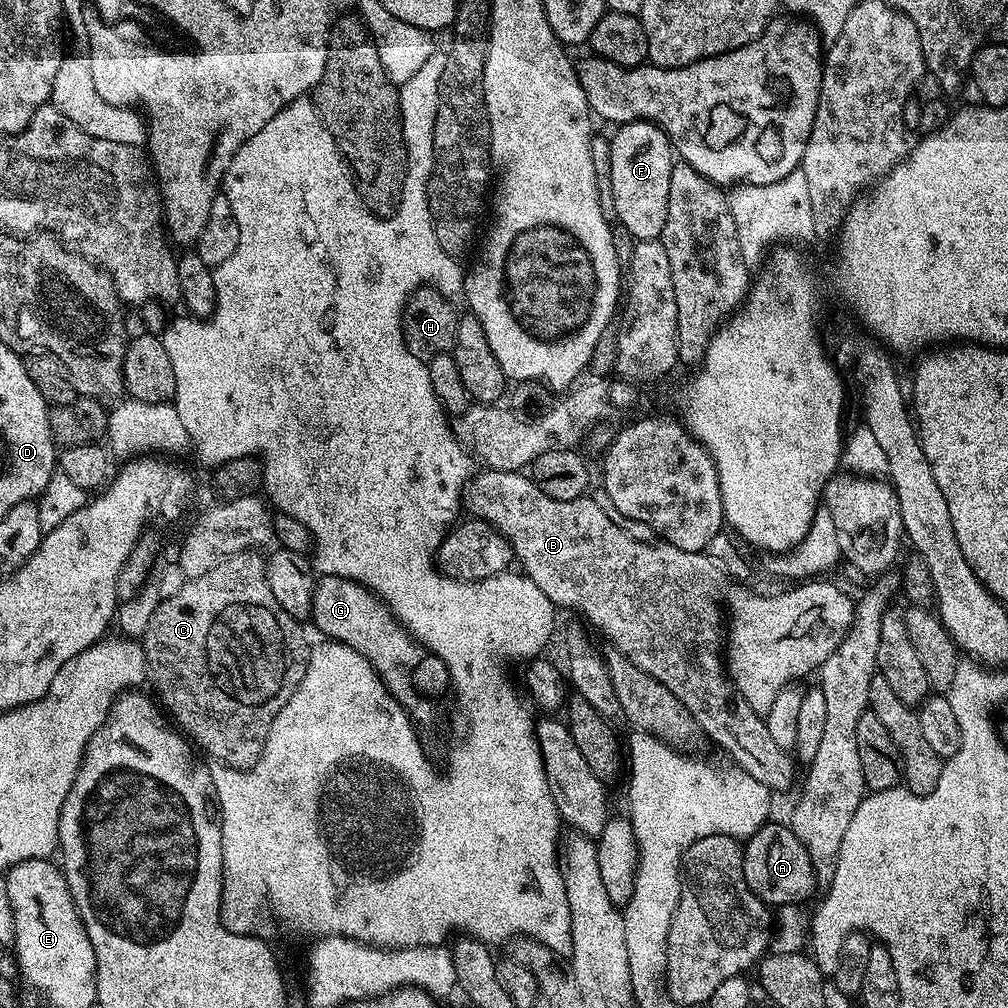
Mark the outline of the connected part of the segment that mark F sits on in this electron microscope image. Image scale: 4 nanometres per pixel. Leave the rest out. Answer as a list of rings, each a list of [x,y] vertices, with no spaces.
[[[647,120],[619,125],[609,139],[611,146],[611,189],[614,193],[614,208],[617,223],[628,229],[637,240],[659,240],[666,226],[666,214],[670,202],[670,174],[674,163],[674,149],[668,136],[659,124]]]

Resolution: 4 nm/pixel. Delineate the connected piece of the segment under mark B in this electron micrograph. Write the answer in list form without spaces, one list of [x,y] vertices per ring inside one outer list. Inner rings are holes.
[[[488,468],[483,471],[477,471],[466,485],[467,511],[469,508],[472,511],[469,513],[473,517],[484,519],[488,524],[495,525],[501,534],[511,542],[512,551],[518,564],[520,560],[519,567],[524,575],[529,576],[534,582],[534,586],[538,586],[538,590],[542,590],[542,594],[546,594],[546,598],[550,598],[552,604],[561,607],[564,605],[581,612],[609,640],[607,642],[609,645],[615,646],[623,656],[630,658],[630,662],[634,662],[634,666],[638,666],[643,672],[650,674],[650,678],[658,678],[658,682],[662,682],[662,686],[666,686],[666,690],[670,690],[670,694],[674,694],[674,698],[678,698],[678,702],[682,702],[682,706],[686,706],[686,710],[690,710],[697,729],[703,735],[705,732],[718,747],[725,748],[737,760],[733,761],[738,765],[740,771],[750,774],[750,778],[758,778],[758,782],[762,782],[762,786],[772,789],[776,794],[780,794],[783,788],[790,787],[792,779],[796,776],[796,768],[792,765],[793,757],[785,749],[780,748],[778,742],[774,742],[774,738],[770,738],[770,730],[765,717],[749,706],[746,698],[740,696],[728,678],[726,664],[722,659],[722,604],[721,601],[720,604],[716,601],[716,595],[720,592],[720,584],[716,581],[717,561],[704,552],[678,550],[678,546],[667,542],[636,540],[626,529],[616,524],[616,521],[612,520],[601,506],[598,506],[598,502],[591,495],[583,494],[570,501],[559,501],[544,494],[531,475],[525,474],[523,471],[507,472],[497,468]]]

